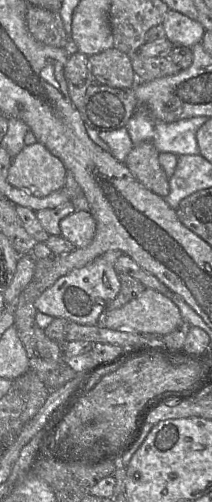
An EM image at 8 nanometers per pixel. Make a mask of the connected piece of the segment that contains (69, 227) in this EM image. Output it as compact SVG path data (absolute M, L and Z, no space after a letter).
M77 209L60 223L61 236L76 248L87 247L96 235L96 221L88 209Z

